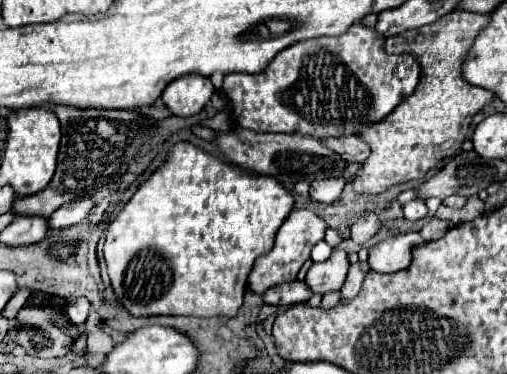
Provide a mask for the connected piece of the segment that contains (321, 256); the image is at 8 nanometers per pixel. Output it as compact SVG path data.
M319 241L319 243L313 247L313 251L311 251L311 259L313 259L313 261L325 261L325 259L329 257L329 253L331 253L331 247L329 247L325 241Z

